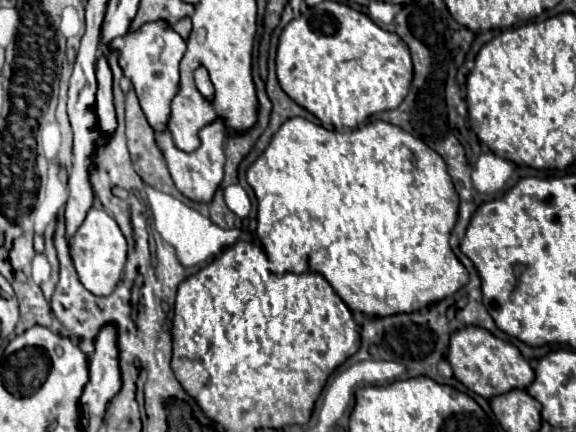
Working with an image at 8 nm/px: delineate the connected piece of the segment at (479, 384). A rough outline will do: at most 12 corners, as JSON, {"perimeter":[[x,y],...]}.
{"perimeter":[[486,328],[450,338],[448,362],[466,388],[492,398],[526,390],[534,370]]}

